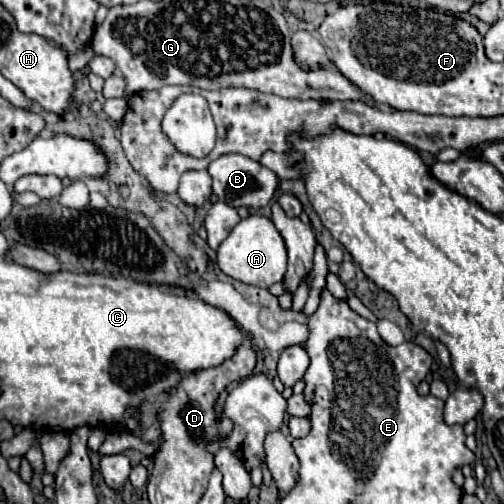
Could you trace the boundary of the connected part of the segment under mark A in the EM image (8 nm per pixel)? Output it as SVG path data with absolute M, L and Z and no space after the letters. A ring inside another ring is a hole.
M249 215L241 219L229 237L219 245L217 249L217 265L219 269L247 285L269 289L273 283L281 281L287 271L287 249L283 243L283 237L275 229L273 221L263 215Z

